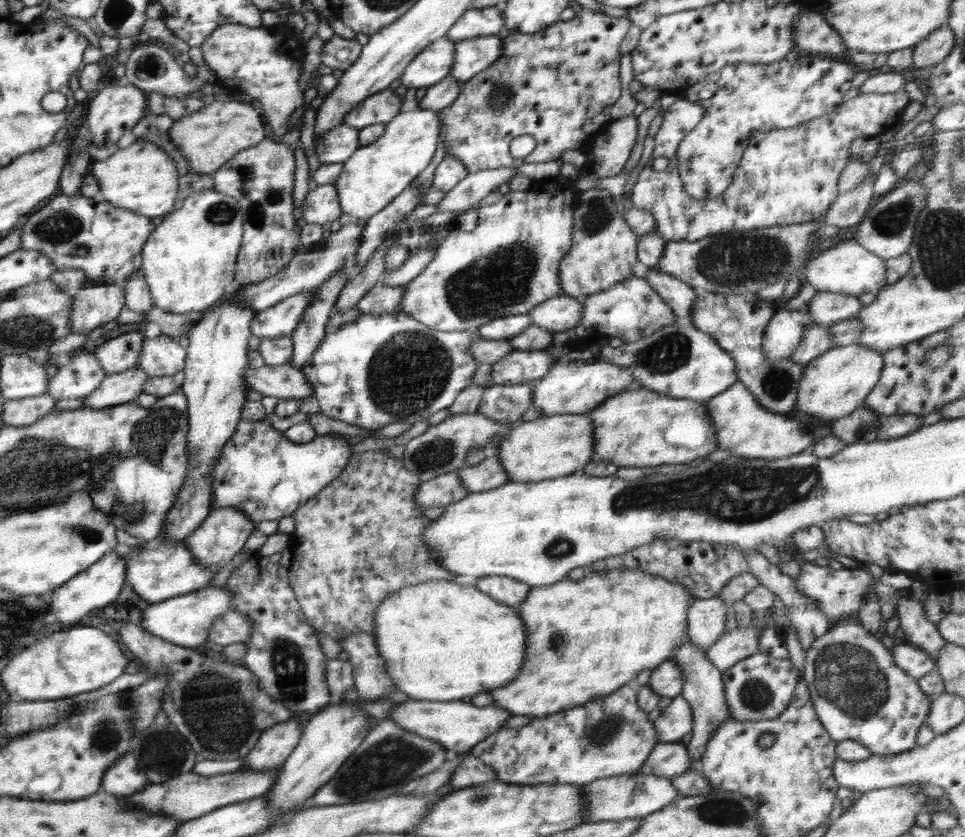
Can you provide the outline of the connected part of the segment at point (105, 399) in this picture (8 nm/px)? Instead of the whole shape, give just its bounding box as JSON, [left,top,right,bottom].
[82,367,148,409]

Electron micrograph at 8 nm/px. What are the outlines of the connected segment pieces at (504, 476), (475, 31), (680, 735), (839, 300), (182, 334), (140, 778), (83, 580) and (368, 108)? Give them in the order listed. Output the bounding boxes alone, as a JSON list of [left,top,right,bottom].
[[456,456,511,493],[444,5,504,42],[653,695,693,742],[807,291,862,326],[142,306,198,340],[100,752,151,797],[50,551,128,624],[344,89,402,129]]

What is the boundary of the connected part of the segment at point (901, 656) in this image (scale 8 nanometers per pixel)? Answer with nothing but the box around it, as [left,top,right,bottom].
[890,641,936,680]

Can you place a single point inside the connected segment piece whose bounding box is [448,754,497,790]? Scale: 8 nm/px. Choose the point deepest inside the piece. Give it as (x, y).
(471, 770)

